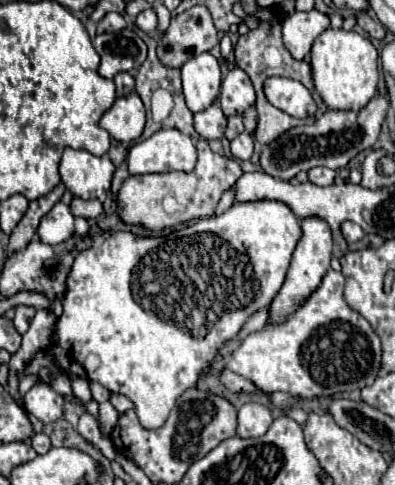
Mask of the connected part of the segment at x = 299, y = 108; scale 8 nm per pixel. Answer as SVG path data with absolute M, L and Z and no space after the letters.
M267 78L265 96L275 108L287 112L293 118L307 120L315 116L317 104L311 92L301 82L291 78Z

